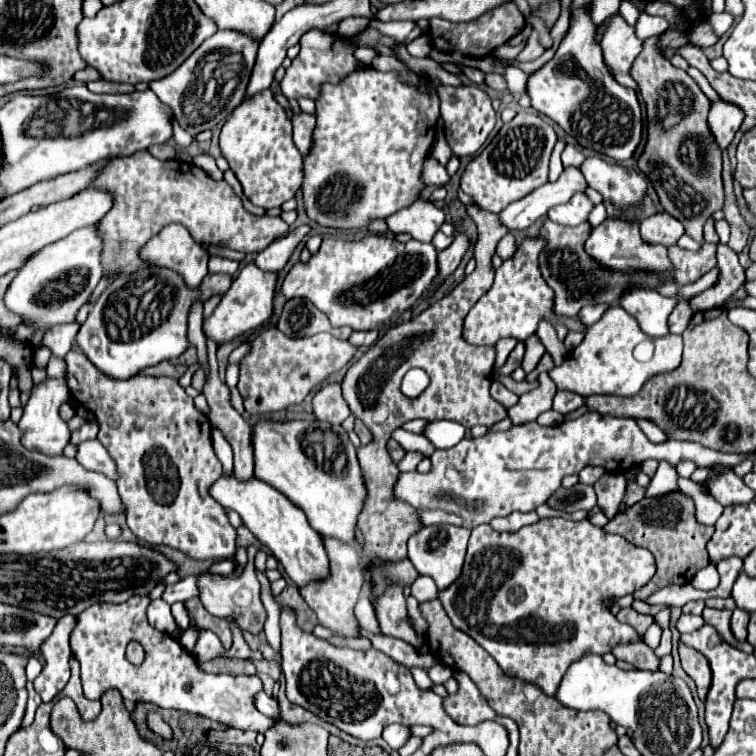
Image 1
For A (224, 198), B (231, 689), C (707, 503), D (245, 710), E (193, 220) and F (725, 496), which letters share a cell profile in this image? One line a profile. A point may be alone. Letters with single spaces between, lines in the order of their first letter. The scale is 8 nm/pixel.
A E
B D
C
F

